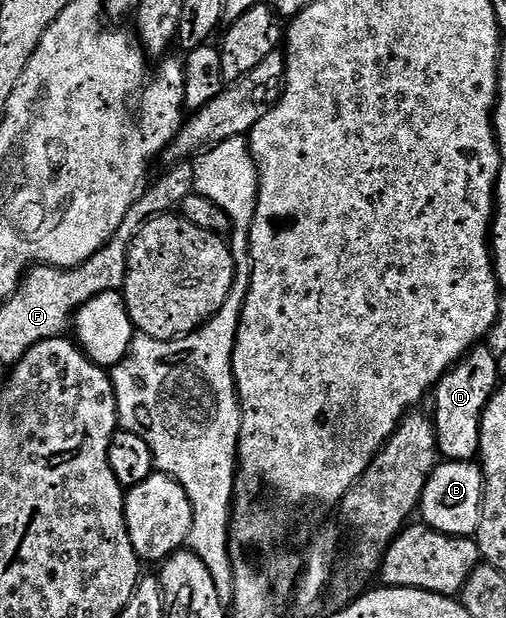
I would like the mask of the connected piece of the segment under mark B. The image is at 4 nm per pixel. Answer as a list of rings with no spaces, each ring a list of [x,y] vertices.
[[[448,461],[436,464],[419,495],[417,508],[422,524],[450,537],[474,538],[483,502],[483,471],[475,461]]]

